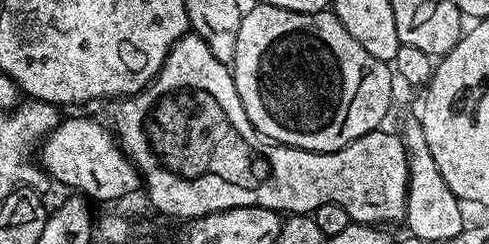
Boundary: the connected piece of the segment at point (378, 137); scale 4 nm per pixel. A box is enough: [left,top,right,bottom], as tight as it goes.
[37,34,407,226]

